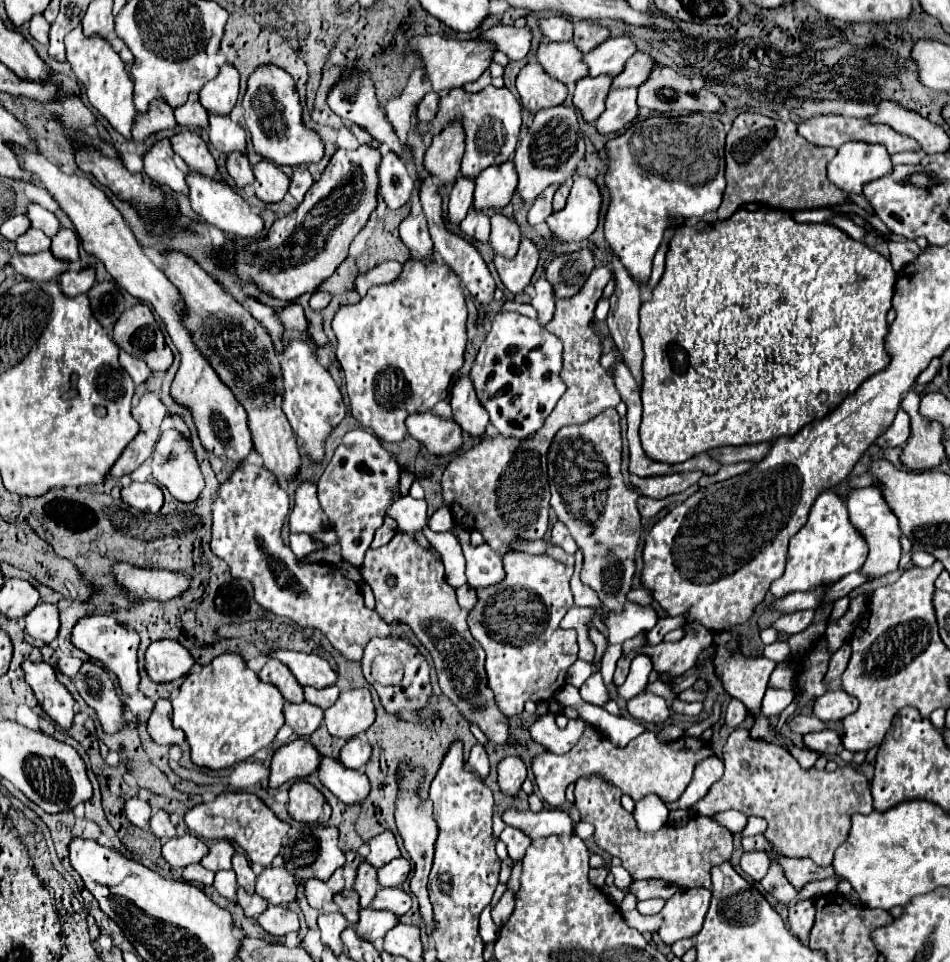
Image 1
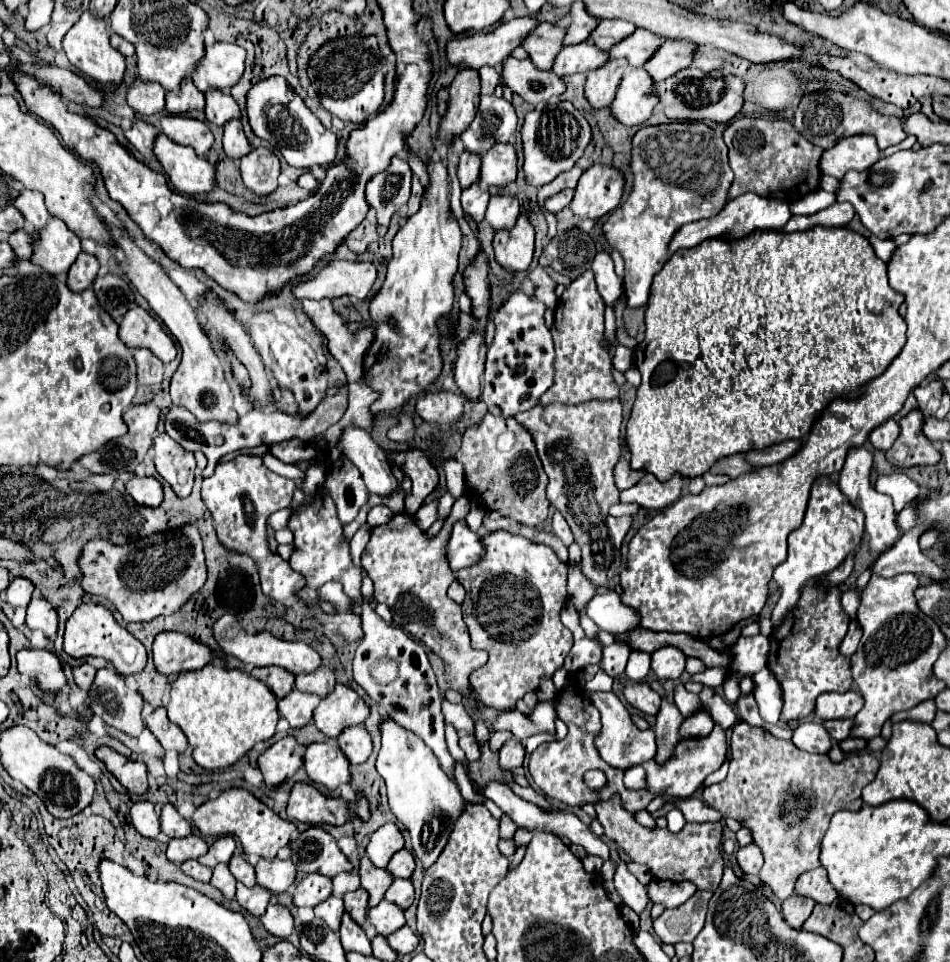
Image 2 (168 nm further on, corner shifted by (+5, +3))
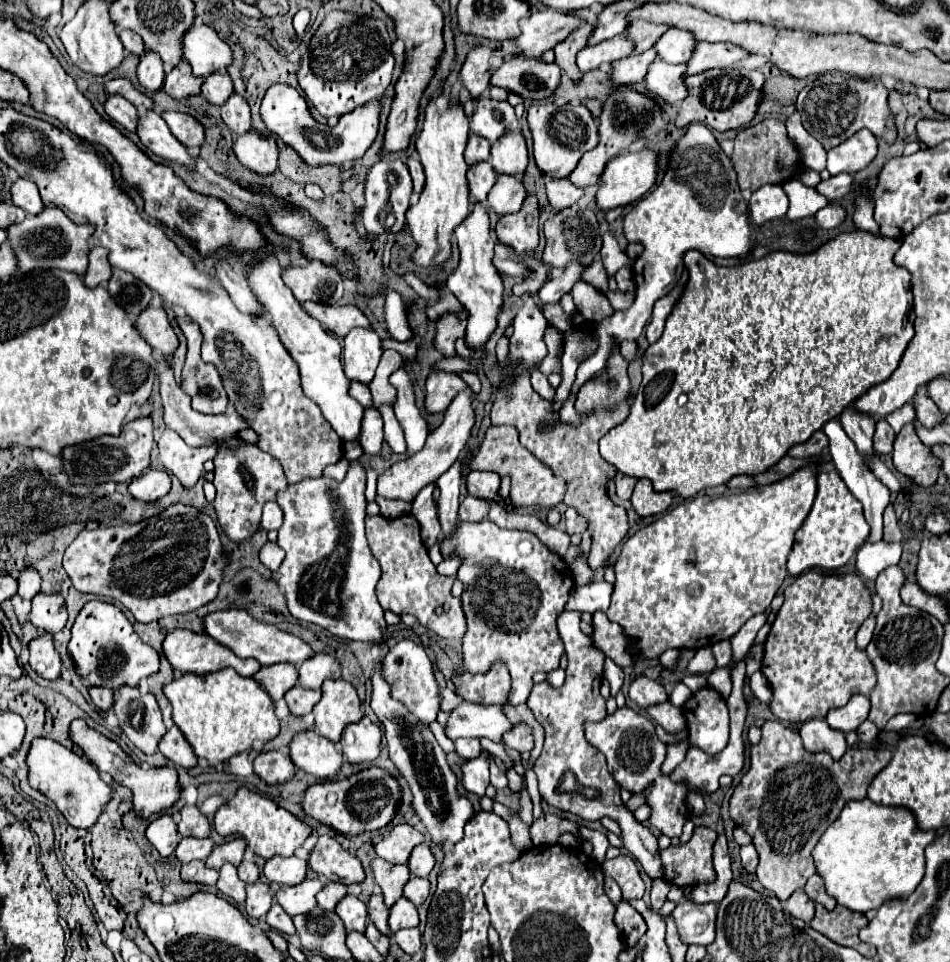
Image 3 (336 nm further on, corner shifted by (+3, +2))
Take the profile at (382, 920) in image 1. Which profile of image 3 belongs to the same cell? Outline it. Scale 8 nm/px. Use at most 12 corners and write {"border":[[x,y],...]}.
{"border":[[401,897],[389,915],[393,933],[419,925],[417,907]]}

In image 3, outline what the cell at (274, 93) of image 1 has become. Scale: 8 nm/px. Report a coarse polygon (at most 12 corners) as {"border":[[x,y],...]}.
{"border":[[289,85],[261,103],[267,129],[309,165],[359,159],[377,139],[377,97],[335,127]]}

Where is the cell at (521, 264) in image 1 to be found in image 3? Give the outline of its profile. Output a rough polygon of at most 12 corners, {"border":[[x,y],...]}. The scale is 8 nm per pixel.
{"border":[[537,197],[499,217],[497,239],[517,253],[539,243]]}

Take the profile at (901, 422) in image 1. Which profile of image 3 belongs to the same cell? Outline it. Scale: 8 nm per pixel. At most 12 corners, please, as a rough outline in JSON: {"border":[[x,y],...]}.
{"border":[[877,419],[873,449],[891,453],[895,431],[885,419]]}

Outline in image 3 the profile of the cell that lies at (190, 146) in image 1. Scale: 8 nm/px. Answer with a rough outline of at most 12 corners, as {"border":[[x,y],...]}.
{"border":[[163,113],[185,147],[201,147],[205,129],[185,113]]}

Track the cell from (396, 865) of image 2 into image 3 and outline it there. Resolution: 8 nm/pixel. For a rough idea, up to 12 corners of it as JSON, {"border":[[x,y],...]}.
{"border":[[427,843],[413,849],[407,865],[415,877],[427,877],[435,855]]}

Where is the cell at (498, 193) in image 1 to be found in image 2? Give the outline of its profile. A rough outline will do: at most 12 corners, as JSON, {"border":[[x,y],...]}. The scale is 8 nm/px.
{"border":[[493,146],[481,162],[479,186],[505,188],[517,176],[517,154]]}

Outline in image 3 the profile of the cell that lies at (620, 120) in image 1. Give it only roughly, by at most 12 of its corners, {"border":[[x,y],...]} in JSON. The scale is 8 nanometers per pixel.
{"border":[[653,63],[645,77],[647,95],[659,103],[687,97],[687,65]]}

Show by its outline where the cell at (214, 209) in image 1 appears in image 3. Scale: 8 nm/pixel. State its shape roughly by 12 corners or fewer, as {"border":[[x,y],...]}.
{"border":[[155,111],[137,117],[137,135],[155,155],[195,167]]}

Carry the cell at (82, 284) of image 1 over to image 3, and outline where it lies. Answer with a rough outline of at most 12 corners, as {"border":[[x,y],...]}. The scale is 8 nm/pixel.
{"border":[[91,249],[89,269],[83,283],[87,287],[105,285],[111,279],[109,251]]}

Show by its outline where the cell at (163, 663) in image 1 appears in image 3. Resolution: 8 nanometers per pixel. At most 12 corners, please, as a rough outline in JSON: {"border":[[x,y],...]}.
{"border":[[175,629],[163,653],[181,673],[207,675],[233,667],[253,677],[255,659],[241,659],[205,633]]}

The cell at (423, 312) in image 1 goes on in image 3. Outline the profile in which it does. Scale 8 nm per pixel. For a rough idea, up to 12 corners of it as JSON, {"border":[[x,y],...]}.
{"border":[[433,93],[417,151],[425,169],[407,229],[417,265],[451,255],[467,217],[469,119],[457,95]]}

